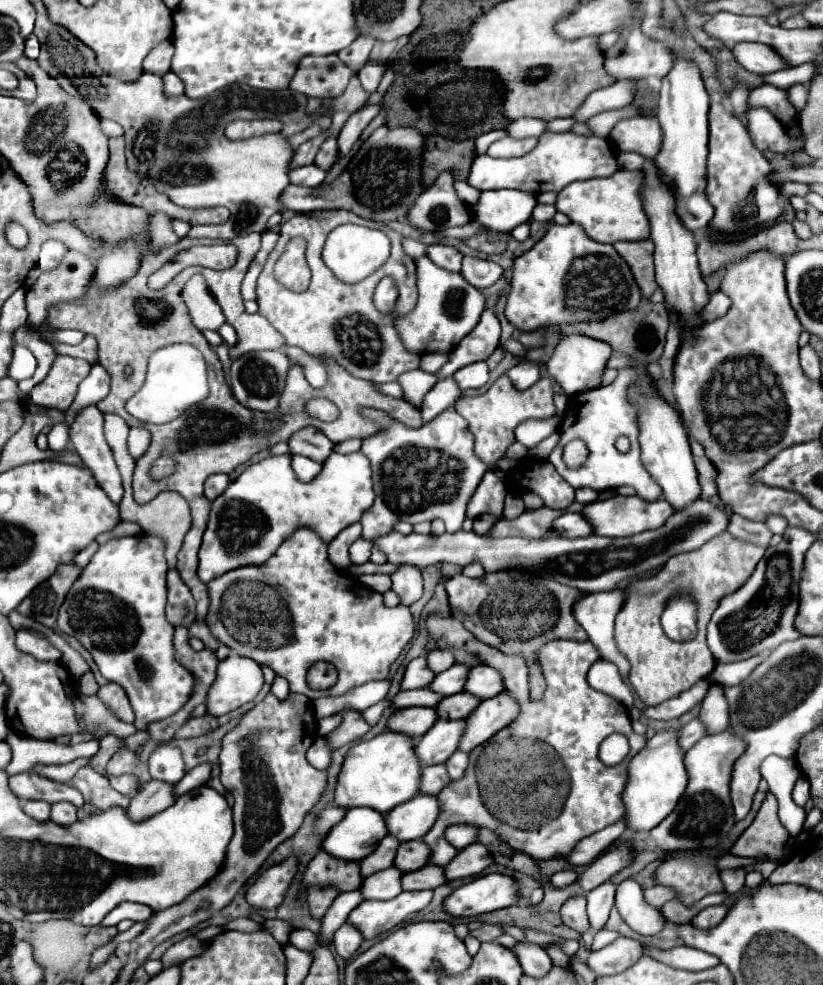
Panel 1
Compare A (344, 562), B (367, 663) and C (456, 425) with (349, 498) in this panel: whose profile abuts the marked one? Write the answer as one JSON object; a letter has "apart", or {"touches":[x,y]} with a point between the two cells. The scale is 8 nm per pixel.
{"A":{"touches":[342,530]},"B":{"touches":[274,552]},"C":{"touches":[372,482]}}

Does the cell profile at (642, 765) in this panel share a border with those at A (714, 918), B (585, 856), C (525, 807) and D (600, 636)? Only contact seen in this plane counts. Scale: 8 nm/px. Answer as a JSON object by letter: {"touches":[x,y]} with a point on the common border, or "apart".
{"A":"apart","B":{"touches":[626,823]},"C":{"touches":[627,778]},"D":"apart"}

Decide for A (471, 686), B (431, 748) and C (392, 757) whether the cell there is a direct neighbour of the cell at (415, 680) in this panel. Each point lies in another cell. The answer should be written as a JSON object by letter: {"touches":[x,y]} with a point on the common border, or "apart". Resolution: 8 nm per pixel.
{"A":"apart","B":"apart","C":"apart"}

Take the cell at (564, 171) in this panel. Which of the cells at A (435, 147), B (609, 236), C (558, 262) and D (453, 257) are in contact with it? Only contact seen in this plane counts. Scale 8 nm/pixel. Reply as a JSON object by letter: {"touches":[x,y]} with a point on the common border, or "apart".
{"A":{"touches":[470,166]},"B":{"touches":[587,179]},"C":"apart","D":"apart"}

